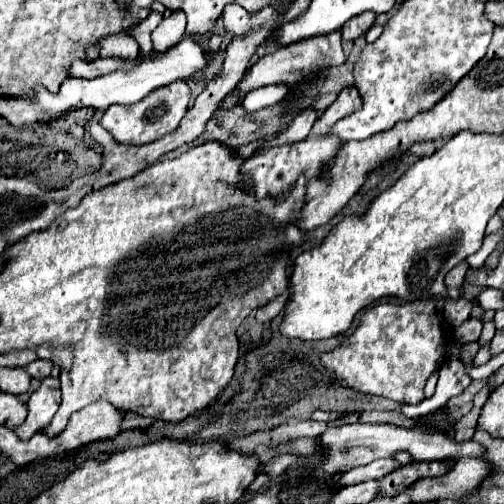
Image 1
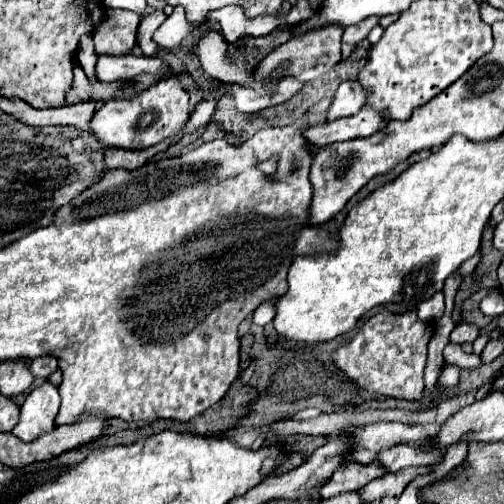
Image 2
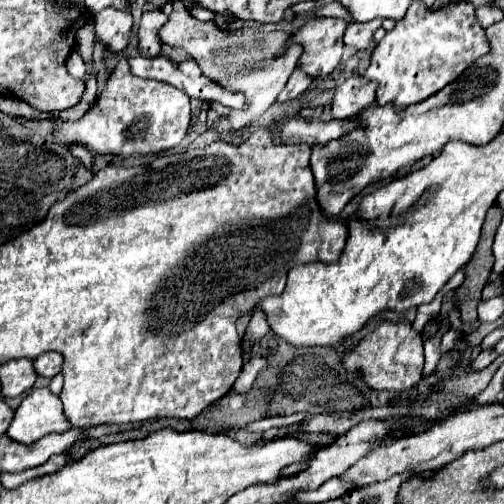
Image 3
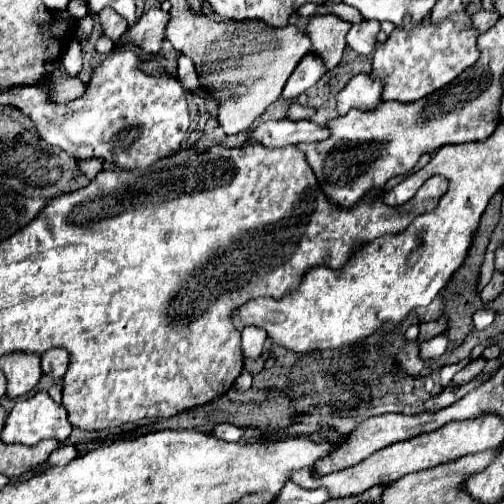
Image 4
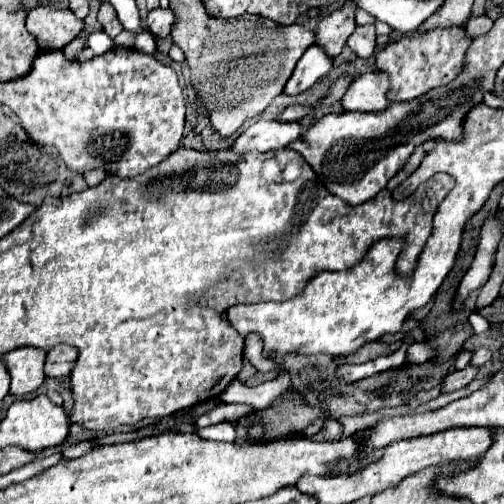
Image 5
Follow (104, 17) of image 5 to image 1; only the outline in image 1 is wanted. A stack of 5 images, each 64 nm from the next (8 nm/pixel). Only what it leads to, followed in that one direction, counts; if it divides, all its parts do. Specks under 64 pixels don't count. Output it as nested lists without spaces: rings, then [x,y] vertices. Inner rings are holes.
[[[118,32],[114,36],[108,36],[100,44],[100,56],[102,58],[122,58],[122,60],[136,60],[140,54],[140,46],[132,36],[126,32]]]

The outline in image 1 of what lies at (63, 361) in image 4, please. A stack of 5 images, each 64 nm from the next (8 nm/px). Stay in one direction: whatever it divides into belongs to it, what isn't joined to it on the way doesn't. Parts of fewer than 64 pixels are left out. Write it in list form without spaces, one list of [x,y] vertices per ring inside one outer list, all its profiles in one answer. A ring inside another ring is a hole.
[[[36,360],[36,362],[32,362],[32,364],[26,366],[26,372],[32,378],[38,378],[38,380],[48,378],[50,376],[50,370],[52,370],[52,362],[48,362],[48,360]]]

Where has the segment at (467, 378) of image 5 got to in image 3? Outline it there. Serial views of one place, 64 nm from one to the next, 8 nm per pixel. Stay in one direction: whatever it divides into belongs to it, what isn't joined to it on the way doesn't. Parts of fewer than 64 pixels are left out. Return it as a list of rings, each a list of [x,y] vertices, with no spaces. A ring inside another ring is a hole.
[[[494,348],[482,350],[482,352],[478,354],[478,358],[472,362],[472,368],[474,368],[474,370],[482,370],[482,368],[486,368],[490,362],[494,362],[496,358],[498,358],[498,354],[494,352]]]

